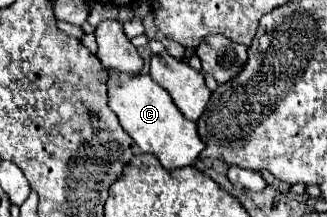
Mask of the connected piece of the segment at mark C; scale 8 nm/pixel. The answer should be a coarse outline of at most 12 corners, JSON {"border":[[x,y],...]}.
{"border":[[108,75],[108,105],[166,169],[196,163],[196,123],[148,75]]}

